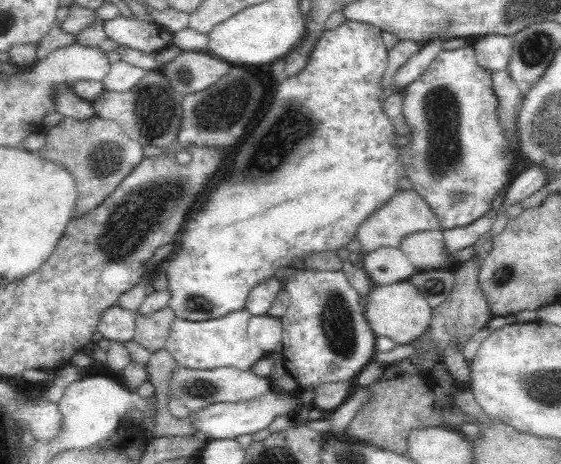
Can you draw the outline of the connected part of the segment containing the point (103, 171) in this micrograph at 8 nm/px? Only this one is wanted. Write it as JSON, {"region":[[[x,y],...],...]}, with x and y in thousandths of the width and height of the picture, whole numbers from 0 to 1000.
{"region":[[[168,248],[153,259],[114,252],[80,289],[80,310],[66,332],[77,343],[114,356],[128,373],[139,397],[139,440],[130,466],[141,468],[182,440],[210,405],[217,386],[257,345],[253,319],[203,259]]]}

